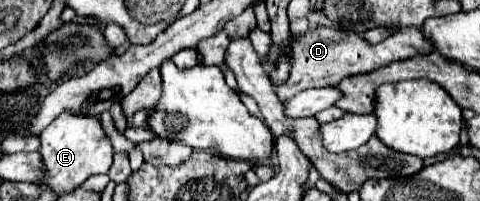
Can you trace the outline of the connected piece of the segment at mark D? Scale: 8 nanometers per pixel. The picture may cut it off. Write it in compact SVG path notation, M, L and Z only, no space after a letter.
M321 26L317 30L307 30L305 34L291 34L291 36L293 36L293 68L289 80L285 80L285 84L275 88L275 94L281 102L307 88L335 86L339 80L347 76L365 74L395 60L405 60L417 54L433 52L433 46L423 38L423 34L417 28L403 28L379 44L369 44L363 36L355 32L335 30L329 26Z

